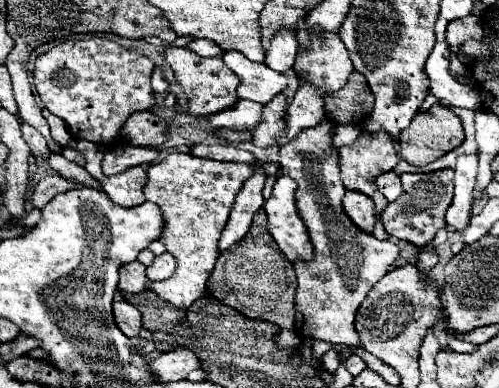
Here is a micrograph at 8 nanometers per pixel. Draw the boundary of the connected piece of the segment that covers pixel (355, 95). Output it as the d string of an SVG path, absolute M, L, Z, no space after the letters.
M355 71L343 89L325 97L325 117L327 121L333 121L333 125L355 125L369 117L373 101L375 97L365 81L365 75Z

